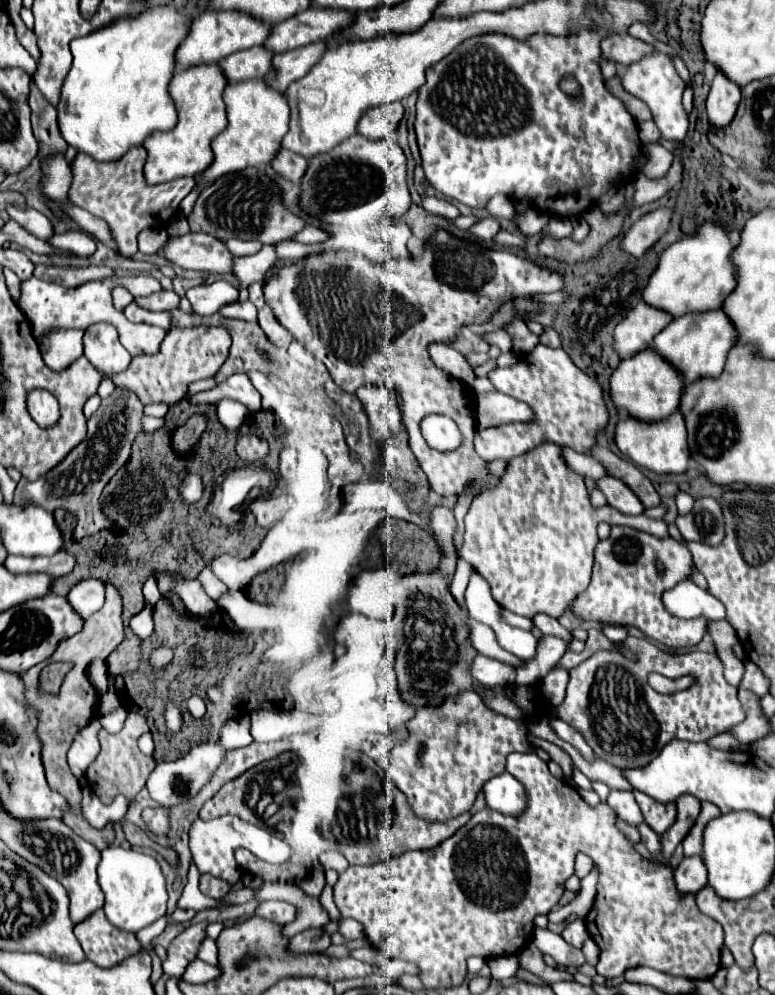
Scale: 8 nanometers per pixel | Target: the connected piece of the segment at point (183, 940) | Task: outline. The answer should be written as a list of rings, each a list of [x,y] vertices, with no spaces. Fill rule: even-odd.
[[[198,922],[194,926],[184,928],[184,932],[180,936],[176,936],[170,946],[168,946],[168,958],[166,962],[162,962],[164,974],[180,978],[186,970],[186,966],[196,960],[198,956],[198,948],[206,938],[206,926],[208,922]]]

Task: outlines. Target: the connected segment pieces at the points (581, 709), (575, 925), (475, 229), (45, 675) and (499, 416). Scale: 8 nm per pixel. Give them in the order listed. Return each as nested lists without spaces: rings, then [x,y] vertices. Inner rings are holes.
[[[626,638],[622,646],[636,652],[638,662],[630,662],[618,652],[596,652],[570,670],[566,698],[558,706],[558,718],[576,728],[594,754],[612,766],[620,770],[642,768],[672,738],[708,742],[716,734],[730,732],[746,716],[738,702],[738,690],[724,680],[722,662],[716,654],[688,652],[670,656],[644,638]],[[650,672],[666,678],[692,676],[694,684],[684,692],[664,696],[646,684]]]
[[[574,920],[574,922],[570,922],[570,924],[564,928],[562,938],[564,938],[570,946],[574,946],[574,948],[582,948],[584,940],[588,938],[588,930],[586,930],[586,926],[584,926],[582,920]]]
[[[484,218],[470,228],[470,232],[482,240],[492,240],[498,230],[500,230],[500,224],[496,222],[496,218]]]
[[[64,662],[48,664],[40,674],[42,690],[48,692],[48,694],[56,694],[60,690],[60,684],[62,684],[62,680],[64,680],[68,670],[70,670],[70,664],[64,664]]]
[[[502,392],[476,394],[476,422],[479,429],[487,428],[487,424],[510,424],[510,422],[528,422],[532,416],[530,406],[514,400]]]

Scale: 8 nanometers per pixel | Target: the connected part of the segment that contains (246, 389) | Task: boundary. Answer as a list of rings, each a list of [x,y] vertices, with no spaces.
[[[232,374],[222,384],[218,384],[214,390],[204,392],[204,402],[216,402],[222,398],[232,398],[242,402],[250,412],[258,412],[262,408],[260,394],[250,384],[246,374]]]

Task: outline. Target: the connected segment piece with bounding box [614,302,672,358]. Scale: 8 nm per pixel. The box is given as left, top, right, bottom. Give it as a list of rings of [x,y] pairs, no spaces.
[[[640,302],[614,330],[614,348],[620,358],[628,358],[650,348],[654,336],[662,332],[664,326],[670,324],[670,320],[670,314],[666,314],[664,310]]]

